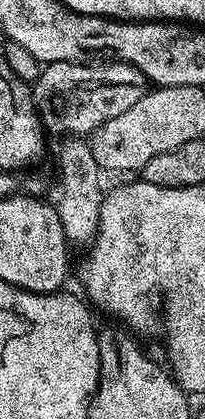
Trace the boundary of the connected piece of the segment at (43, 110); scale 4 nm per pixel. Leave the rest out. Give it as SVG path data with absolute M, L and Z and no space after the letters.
M119 61L50 63L41 70L31 88L41 124L49 132L69 131L72 137L88 137L110 117L118 117L143 97L144 74L134 65Z

